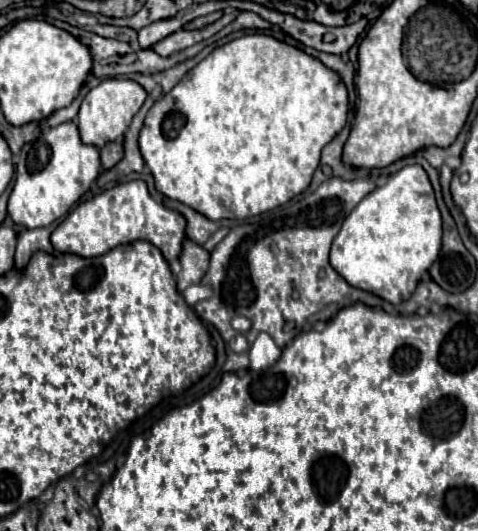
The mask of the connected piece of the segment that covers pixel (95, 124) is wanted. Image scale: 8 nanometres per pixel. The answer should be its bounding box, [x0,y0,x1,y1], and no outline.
[77,79,147,149]

